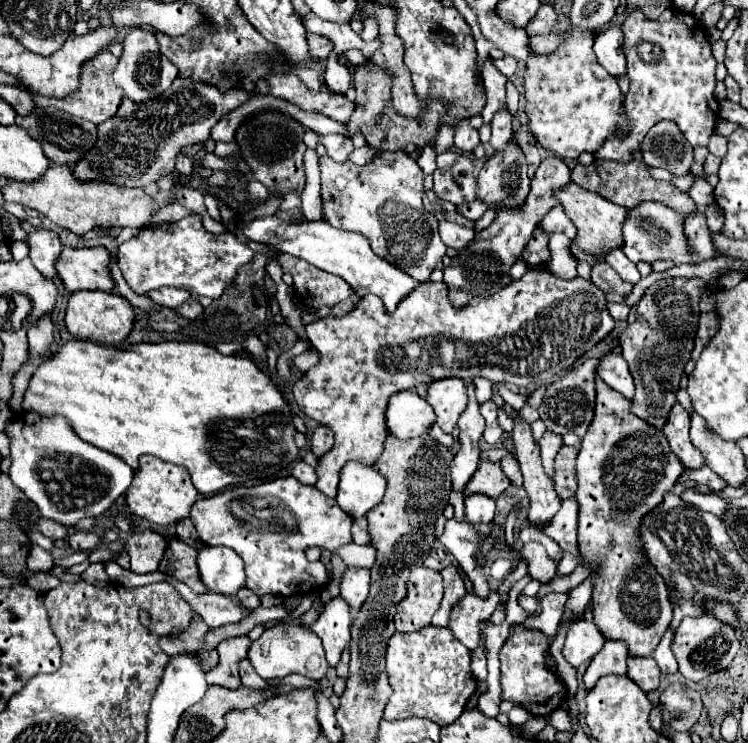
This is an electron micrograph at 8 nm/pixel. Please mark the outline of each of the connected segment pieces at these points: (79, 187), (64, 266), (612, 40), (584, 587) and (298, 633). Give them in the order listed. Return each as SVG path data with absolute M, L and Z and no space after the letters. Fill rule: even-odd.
M52 166L40 180L32 184L8 180L8 184L2 188L2 194L6 202L18 202L26 208L34 208L54 224L68 228L78 236L84 236L88 230L92 230L92 226L142 228L150 224L160 210L158 200L148 196L142 188L124 188L104 182L78 182L68 166Z
M62 246L60 256L54 262L56 274L64 282L68 292L76 290L104 290L110 292L114 282L108 270L110 252L104 246Z
M610 26L602 32L596 34L594 40L594 54L598 62L612 74L612 76L622 76L626 74L626 58L624 58L624 36L620 26Z
M588 576L580 586L576 586L570 592L570 598L568 598L568 604L566 604L566 616L564 618L570 618L572 614L584 612L584 608L590 602L590 598L592 598L592 578Z
M276 624L268 628L258 640L250 644L248 660L258 672L258 676L264 680L282 680L290 674L302 674L318 682L328 670L328 662L324 658L324 648L320 644L320 638L314 632L302 628L300 624ZM264 646L266 646L266 652L264 652Z

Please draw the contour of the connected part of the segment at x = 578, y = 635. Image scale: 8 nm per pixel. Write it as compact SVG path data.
M580 620L570 626L562 654L574 668L578 668L582 664L588 664L594 658L594 654L600 652L602 646L604 636L594 626L594 622Z

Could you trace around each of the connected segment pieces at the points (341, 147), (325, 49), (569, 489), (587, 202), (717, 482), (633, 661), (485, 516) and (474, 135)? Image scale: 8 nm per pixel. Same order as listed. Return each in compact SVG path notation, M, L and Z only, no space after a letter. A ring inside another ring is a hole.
M326 134L322 136L322 144L326 148L326 154L336 162L346 162L350 152L354 150L352 140L342 134Z
M308 34L308 44L310 44L310 52L314 58L328 58L334 50L334 44L318 34Z
M562 446L554 462L554 482L560 482L560 498L566 500L576 492L576 454L578 448Z
M570 182L568 188L562 188L560 192L556 192L556 198L558 198L560 206L564 208L566 216L578 228L576 244L584 252L590 252L596 256L596 254L602 254L604 250L612 250L622 244L622 222L628 212L626 208L620 208L620 206L604 200L598 192L588 192L586 188L582 188L580 184L574 184L574 182Z
M702 466L702 468L692 468L692 470L686 470L682 474L682 478L678 480L678 484L706 484L710 486L714 492L720 492L724 490L724 480L720 480L720 476L716 476L716 472L712 472L708 466Z
M630 656L628 658L628 678L634 684L638 684L644 692L652 692L658 688L660 670L658 670L652 656L646 656L646 658Z
M474 494L474 496L466 496L464 504L466 504L464 514L466 514L468 524L490 524L494 520L496 504L492 498L482 496L482 494Z
M462 122L456 130L456 136L454 136L454 146L466 154L470 154L478 144L480 144L480 136L478 132L468 124L468 122Z

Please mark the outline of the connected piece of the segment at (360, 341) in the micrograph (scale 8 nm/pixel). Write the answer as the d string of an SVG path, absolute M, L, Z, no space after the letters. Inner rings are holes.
M528 268L528 272L496 292L490 298L474 298L466 308L454 310L448 302L448 288L444 282L424 282L410 296L406 296L394 314L387 314L381 299L368 294L344 316L324 316L306 326L306 336L322 354L318 366L310 368L292 388L294 400L306 416L326 424L334 432L334 448L326 452L316 464L316 484L320 492L336 496L340 468L348 460L372 466L384 450L386 406L394 392L410 390L418 384L430 384L448 376L458 376L466 382L486 378L492 384L514 384L518 388L534 388L550 384L558 374L570 370L572 364L600 342L614 328L614 318L606 308L606 294L586 278L562 280L546 268ZM418 344L418 354L408 354L408 348ZM446 344L452 348L452 358L438 358L438 348Z

